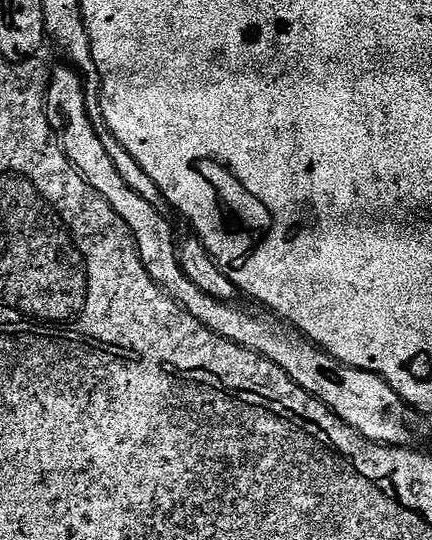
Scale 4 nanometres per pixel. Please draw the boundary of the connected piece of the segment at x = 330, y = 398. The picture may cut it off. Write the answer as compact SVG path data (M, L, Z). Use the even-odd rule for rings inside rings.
M70 65L62 66L55 72L50 72L47 81L45 106L52 136L62 149L63 156L78 169L83 180L97 189L97 193L101 193L105 201L109 201L113 213L117 213L117 217L121 217L123 224L131 230L139 256L151 280L170 299L180 303L198 323L205 325L205 329L273 361L294 383L301 385L305 393L321 401L335 416L345 421L345 425L357 429L357 433L361 433L369 441L384 443L387 447L408 446L412 442L411 427L407 424L409 408L380 375L345 365L278 315L258 315L255 311L235 307L234 302L222 303L217 297L209 297L209 293L197 289L197 285L193 285L193 281L185 277L175 251L177 235L174 230L171 232L172 220L159 215L152 205L125 185L124 178L117 173L116 166L105 153L97 133L93 133L93 125L87 112L87 93L83 90L83 76Z

